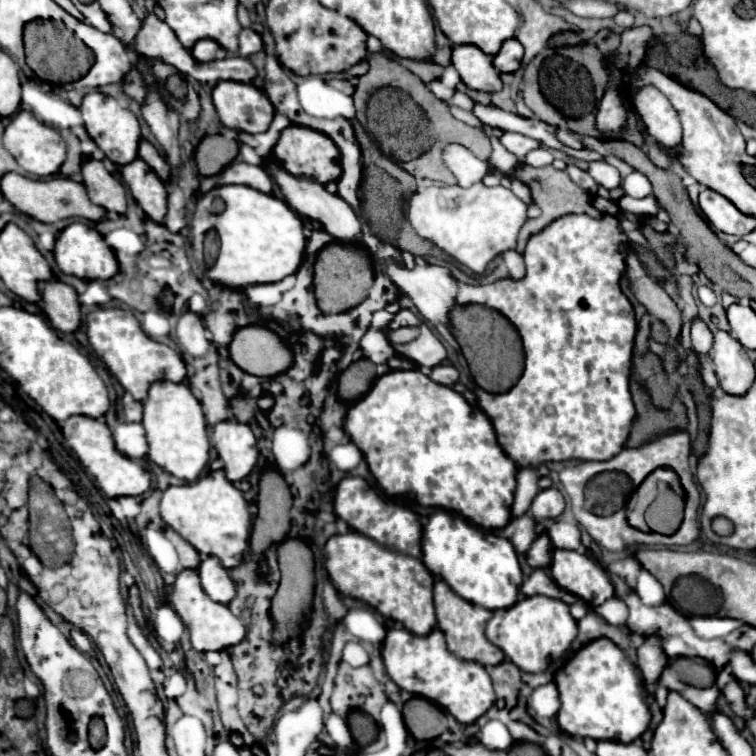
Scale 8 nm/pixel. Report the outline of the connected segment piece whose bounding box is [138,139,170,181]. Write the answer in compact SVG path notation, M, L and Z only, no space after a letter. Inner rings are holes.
M146 139L140 141L140 145L138 145L138 157L144 159L156 171L156 175L162 181L170 179L170 167L168 167L168 163L164 161L164 157L156 151L156 147L150 141L146 141Z

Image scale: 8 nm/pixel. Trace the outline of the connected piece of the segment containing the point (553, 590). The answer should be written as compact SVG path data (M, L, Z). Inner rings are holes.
M534 569L530 577L526 577L518 589L522 595L548 595L554 599L562 599L564 593L560 591L560 587L556 587L556 583L552 583L552 577L546 575L544 569Z

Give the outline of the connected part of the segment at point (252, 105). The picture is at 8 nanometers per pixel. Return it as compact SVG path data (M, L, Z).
M220 81L212 89L212 99L214 99L220 121L230 129L238 127L240 131L246 131L246 133L262 133L270 127L270 123L274 119L274 107L270 103L270 99L260 89L256 89L252 83Z

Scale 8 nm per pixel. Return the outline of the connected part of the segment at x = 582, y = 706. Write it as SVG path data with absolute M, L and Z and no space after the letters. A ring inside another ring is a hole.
M606 637L584 645L562 669L556 671L554 683L562 703L556 719L560 729L568 735L630 743L638 739L650 723L650 711L644 701L642 679L636 665Z

